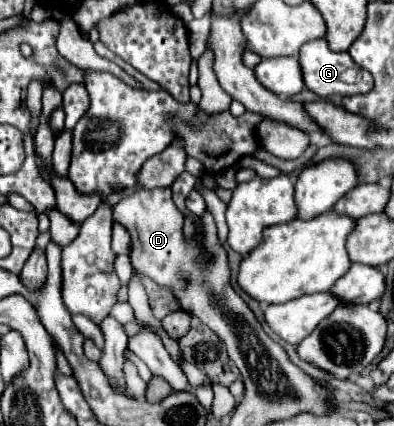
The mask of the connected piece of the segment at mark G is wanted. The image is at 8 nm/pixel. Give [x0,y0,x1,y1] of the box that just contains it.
[299,38,373,96]

